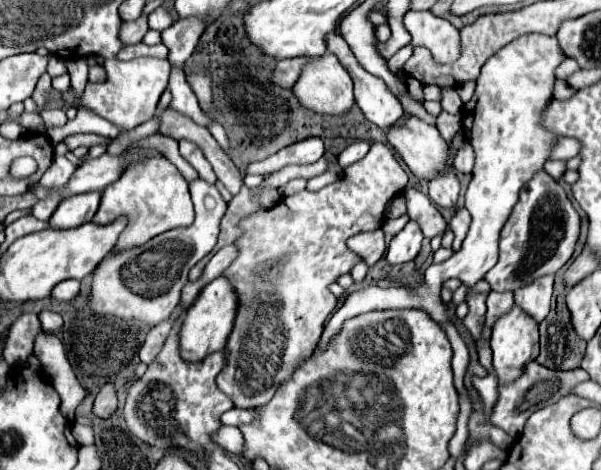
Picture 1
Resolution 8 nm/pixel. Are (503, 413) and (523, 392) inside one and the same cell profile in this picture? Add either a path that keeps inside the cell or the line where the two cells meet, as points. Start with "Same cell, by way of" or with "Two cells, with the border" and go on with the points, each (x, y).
Same cell, by way of (512, 401)

